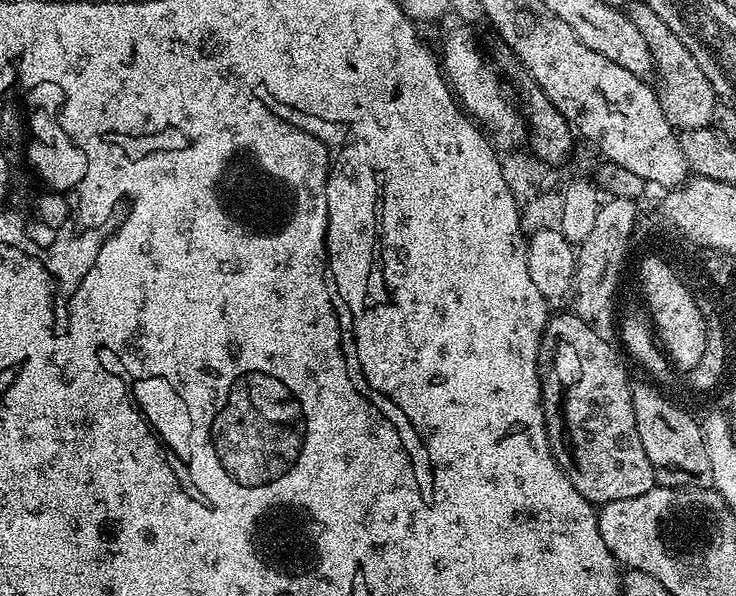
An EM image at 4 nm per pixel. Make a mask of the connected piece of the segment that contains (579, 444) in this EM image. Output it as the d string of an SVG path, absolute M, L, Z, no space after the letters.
M560 310L549 315L548 324L540 336L540 403L544 406L549 429L556 433L564 428L564 453L561 451L558 456L560 467L570 478L574 490L578 490L578 494L593 506L599 506L622 498L638 498L657 487L657 482L654 467L646 458L635 425L628 372L616 357L617 349L612 349L592 327L589 321L572 310Z

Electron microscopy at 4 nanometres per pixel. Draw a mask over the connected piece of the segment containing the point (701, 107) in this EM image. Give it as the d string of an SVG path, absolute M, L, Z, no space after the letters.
M636 2L636 5L630 8L626 14L634 22L634 26L638 26L638 34L646 38L646 46L650 46L655 75L660 75L658 97L662 114L666 114L672 127L677 130L709 127L718 103L710 78L706 78L702 66L694 62L694 54L690 54L686 46L682 46L682 38L678 38L678 34L674 34L674 30L670 30L670 26L666 26L666 22L662 22L662 18L658 18L658 14L650 10L650 6Z

